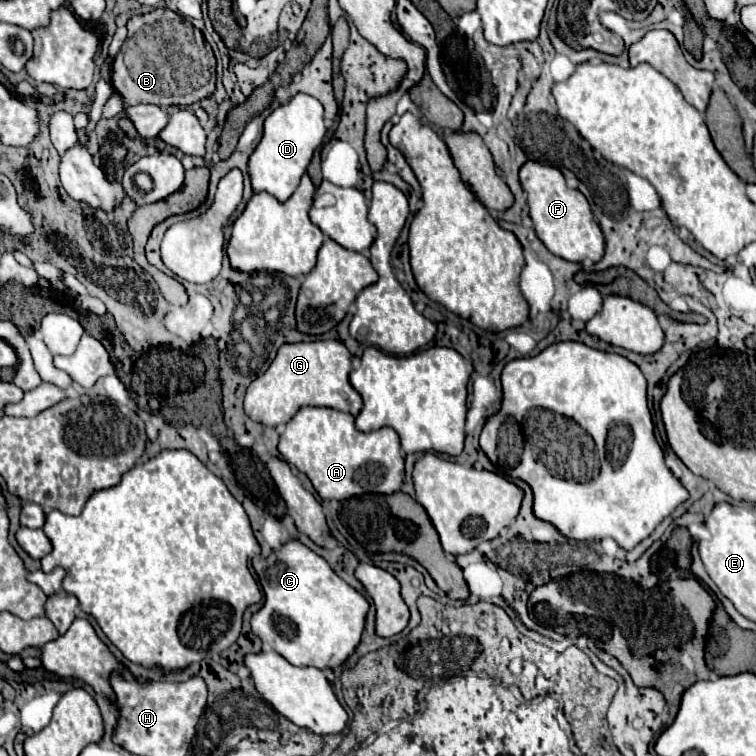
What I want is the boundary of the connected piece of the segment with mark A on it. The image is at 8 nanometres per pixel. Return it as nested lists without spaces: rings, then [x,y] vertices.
[[[304,406],[286,424],[284,434],[278,442],[278,452],[282,458],[304,472],[322,500],[346,500],[356,494],[392,494],[398,492],[404,480],[404,456],[400,448],[398,434],[392,428],[380,428],[374,432],[360,432],[354,426],[354,416],[334,410],[334,408],[312,408]]]

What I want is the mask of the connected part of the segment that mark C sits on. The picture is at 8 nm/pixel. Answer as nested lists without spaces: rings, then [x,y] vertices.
[[[290,540],[286,546],[282,546],[280,552],[272,554],[266,560],[256,558],[252,566],[264,590],[264,604],[252,616],[252,632],[294,666],[314,666],[320,670],[324,668],[334,670],[346,664],[348,658],[358,648],[366,626],[366,614],[370,610],[366,598],[360,592],[356,592],[350,584],[346,584],[340,576],[336,576],[324,558],[320,558],[316,552],[312,552],[310,548],[296,540]]]

